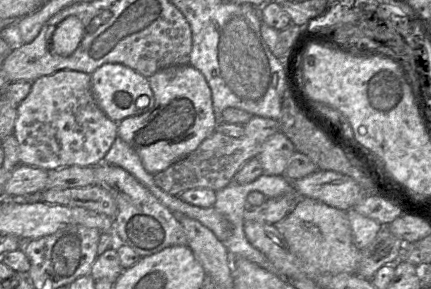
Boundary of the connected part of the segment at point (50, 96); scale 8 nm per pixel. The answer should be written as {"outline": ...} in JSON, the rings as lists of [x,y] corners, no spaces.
{"outline":[[[60,70],[32,82],[29,94],[17,105],[13,135],[18,141],[20,164],[45,170],[69,166],[87,167],[103,162],[104,156],[118,136],[118,123],[108,118],[99,108],[92,93],[90,74]]]}

